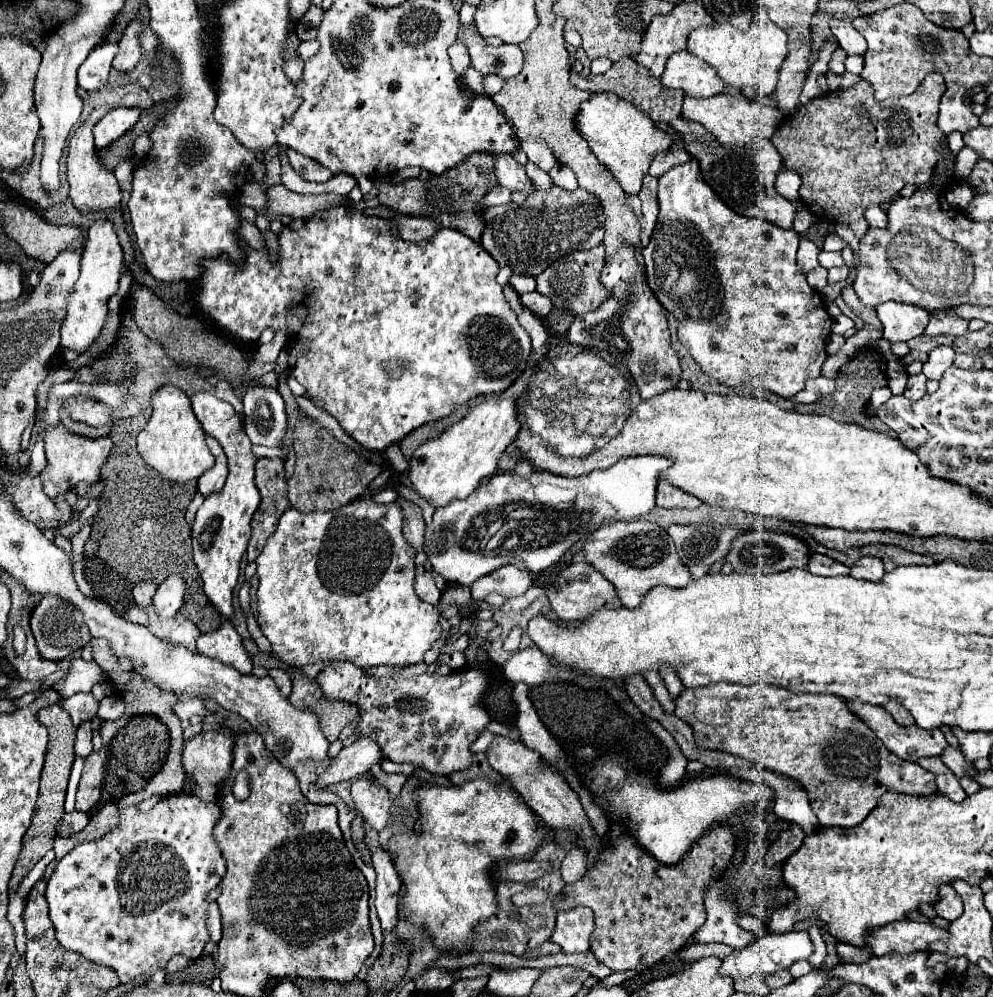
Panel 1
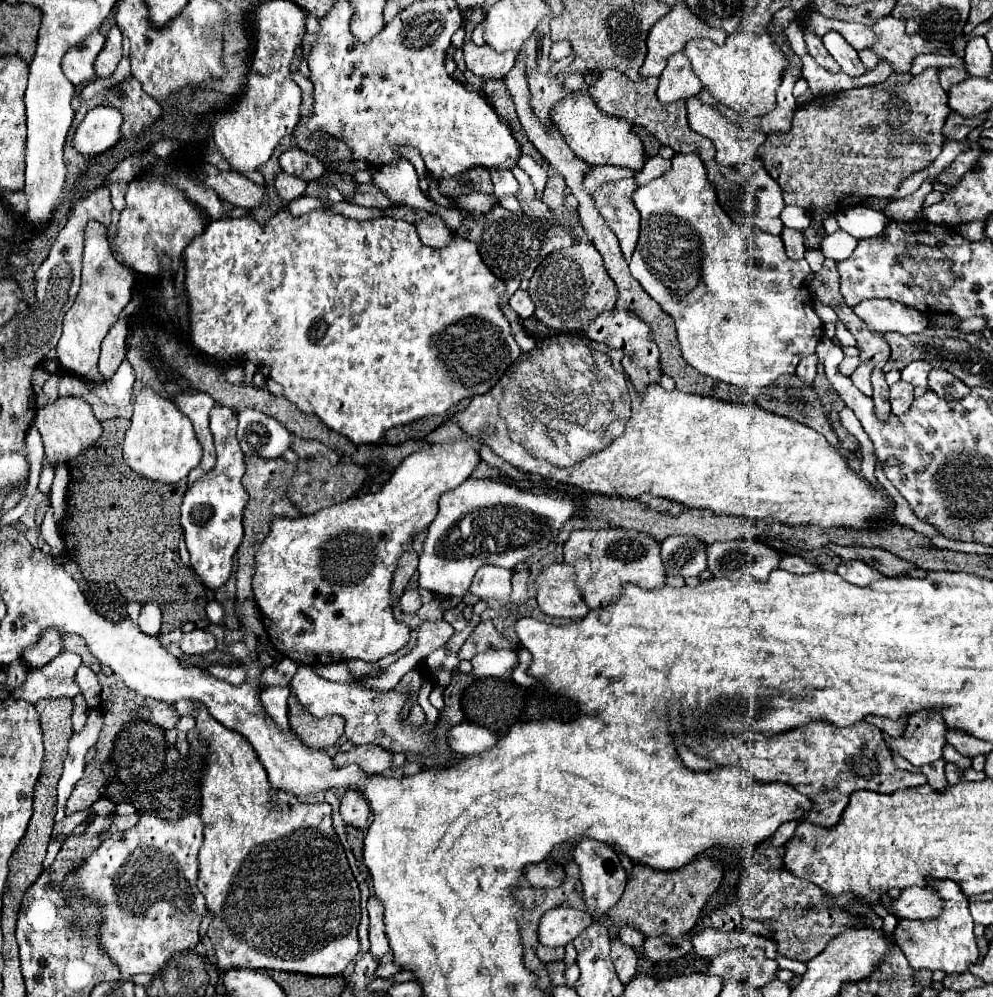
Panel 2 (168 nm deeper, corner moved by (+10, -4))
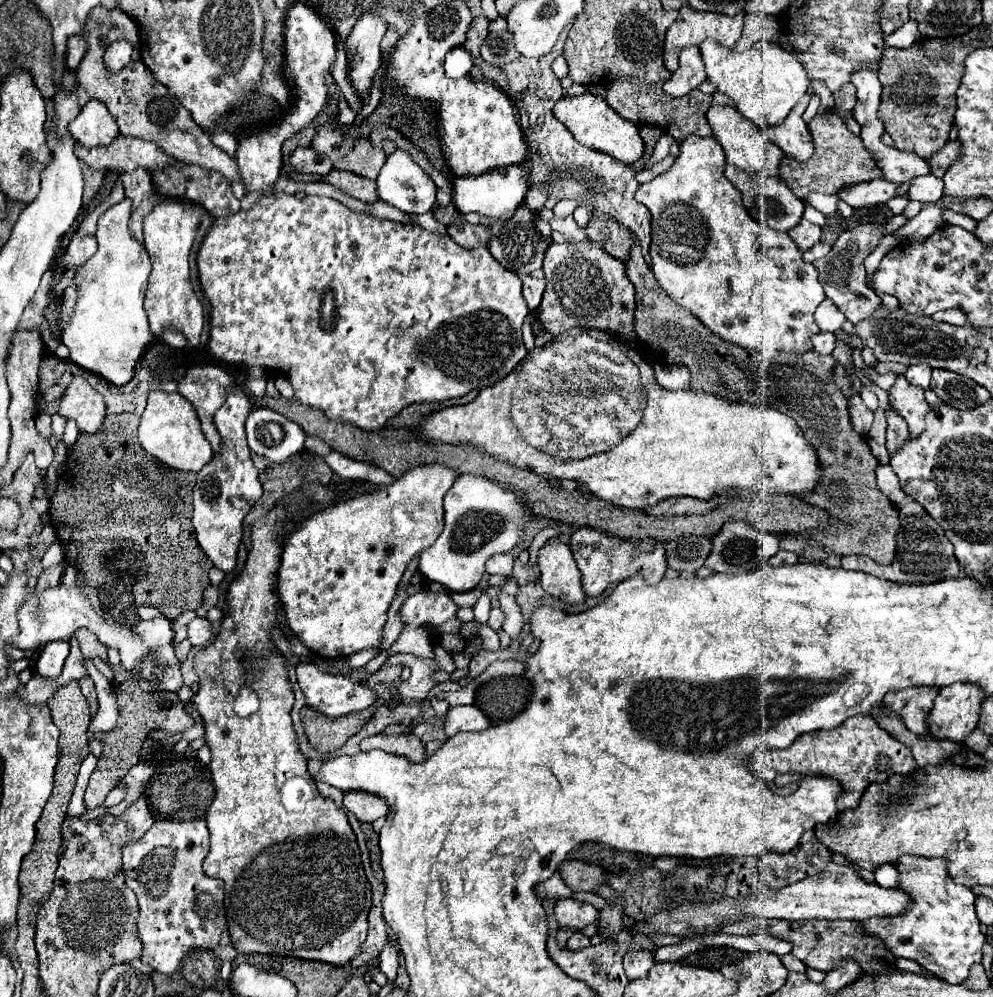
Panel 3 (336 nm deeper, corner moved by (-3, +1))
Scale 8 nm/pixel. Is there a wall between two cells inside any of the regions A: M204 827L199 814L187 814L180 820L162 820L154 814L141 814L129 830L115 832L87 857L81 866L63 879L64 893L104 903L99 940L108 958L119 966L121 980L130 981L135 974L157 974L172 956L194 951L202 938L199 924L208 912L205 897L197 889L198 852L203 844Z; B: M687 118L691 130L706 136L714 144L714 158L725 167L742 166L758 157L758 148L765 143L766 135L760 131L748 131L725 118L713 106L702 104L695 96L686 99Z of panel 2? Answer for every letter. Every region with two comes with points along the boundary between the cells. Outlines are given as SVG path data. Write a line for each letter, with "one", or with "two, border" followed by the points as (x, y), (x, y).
A: one
B: one

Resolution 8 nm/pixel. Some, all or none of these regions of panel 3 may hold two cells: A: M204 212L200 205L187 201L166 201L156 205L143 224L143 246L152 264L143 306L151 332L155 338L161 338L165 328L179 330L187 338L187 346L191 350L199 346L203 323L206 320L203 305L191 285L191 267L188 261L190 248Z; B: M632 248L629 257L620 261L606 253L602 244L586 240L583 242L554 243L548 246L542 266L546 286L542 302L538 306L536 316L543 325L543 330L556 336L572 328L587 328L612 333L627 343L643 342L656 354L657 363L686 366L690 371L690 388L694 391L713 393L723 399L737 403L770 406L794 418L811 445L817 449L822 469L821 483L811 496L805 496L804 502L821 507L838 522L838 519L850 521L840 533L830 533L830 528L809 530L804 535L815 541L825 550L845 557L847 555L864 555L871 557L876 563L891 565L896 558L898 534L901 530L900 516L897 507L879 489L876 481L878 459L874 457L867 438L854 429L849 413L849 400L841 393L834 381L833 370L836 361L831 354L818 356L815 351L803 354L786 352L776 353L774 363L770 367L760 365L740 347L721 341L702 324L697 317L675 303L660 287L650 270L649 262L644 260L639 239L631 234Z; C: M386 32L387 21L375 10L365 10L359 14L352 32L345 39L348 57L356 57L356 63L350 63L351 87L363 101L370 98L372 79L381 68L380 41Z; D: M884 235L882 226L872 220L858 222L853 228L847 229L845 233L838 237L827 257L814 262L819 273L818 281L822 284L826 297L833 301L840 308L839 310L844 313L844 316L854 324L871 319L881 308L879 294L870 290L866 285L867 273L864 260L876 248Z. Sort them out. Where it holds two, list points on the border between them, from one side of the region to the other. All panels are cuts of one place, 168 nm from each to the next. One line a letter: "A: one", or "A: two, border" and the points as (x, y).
A: one
B: two, border (626, 261), (624, 270), (634, 287), (633, 324), (637, 340)
C: one
D: one

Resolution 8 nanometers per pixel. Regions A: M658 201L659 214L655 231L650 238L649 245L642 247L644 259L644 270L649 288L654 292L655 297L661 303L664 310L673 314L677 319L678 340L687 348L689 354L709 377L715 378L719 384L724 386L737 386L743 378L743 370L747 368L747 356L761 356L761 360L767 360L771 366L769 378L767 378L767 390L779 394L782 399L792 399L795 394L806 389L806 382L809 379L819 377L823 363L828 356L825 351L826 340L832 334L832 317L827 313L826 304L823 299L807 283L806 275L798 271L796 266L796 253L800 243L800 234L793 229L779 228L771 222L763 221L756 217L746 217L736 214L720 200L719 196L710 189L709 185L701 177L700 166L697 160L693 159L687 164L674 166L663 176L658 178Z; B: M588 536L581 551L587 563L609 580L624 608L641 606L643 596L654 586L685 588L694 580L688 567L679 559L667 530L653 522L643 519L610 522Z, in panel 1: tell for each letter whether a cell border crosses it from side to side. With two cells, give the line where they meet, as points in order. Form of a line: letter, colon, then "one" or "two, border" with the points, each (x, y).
A: one
B: one

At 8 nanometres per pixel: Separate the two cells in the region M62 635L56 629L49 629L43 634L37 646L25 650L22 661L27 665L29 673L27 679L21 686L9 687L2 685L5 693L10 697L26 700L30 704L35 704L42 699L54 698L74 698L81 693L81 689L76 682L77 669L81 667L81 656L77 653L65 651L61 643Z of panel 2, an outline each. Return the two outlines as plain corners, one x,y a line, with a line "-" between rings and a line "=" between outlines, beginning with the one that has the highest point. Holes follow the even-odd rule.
49,629
43,634
37,646
25,650
22,661
28,669
43,668
64,650
62,635
56,629
=
64,649
43,668
29,669
27,679
21,686
1,687
10,697
26,700
33,705
42,699
73,699
81,693
76,682
76,672
81,667
81,661
79,654

